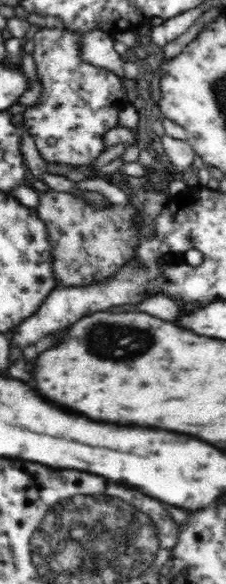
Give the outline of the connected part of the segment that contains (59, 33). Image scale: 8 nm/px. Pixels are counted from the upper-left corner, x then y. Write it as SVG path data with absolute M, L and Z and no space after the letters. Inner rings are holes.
M43 26L35 33L32 56L43 92L35 105L23 109L22 117L45 161L87 168L105 150L103 135L118 125L119 111L127 107L128 95L122 80L113 71L82 59L81 37L83 33L65 27Z

